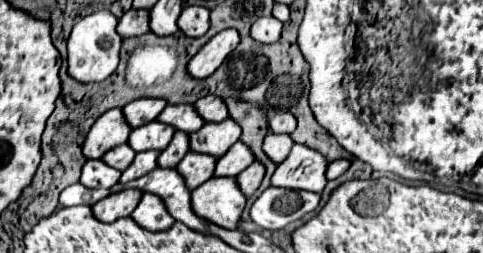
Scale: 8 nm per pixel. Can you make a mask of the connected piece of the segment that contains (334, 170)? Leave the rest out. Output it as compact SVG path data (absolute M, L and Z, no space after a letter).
M339 159L339 161L333 161L333 163L329 163L329 169L327 169L327 179L331 181L331 179L337 179L339 175L343 175L347 169L349 169L349 161L347 159Z

